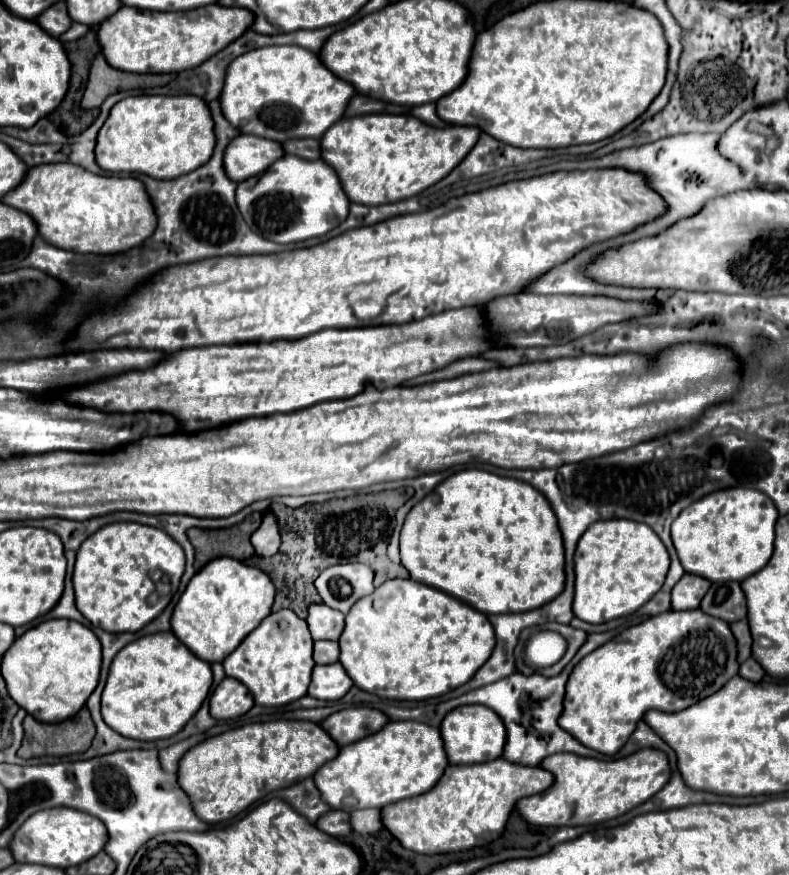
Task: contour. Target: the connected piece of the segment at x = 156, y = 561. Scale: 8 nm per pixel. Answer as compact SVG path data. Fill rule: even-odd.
M137 522L107 524L79 548L73 572L75 604L93 626L107 632L139 632L171 602L183 568L183 548L163 530Z

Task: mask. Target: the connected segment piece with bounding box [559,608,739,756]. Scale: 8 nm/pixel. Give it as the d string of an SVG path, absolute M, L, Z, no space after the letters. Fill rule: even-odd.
M699 608L685 612L667 610L659 616L647 618L637 626L627 628L613 640L587 654L573 668L567 682L567 694L563 702L563 712L559 716L559 726L565 732L571 732L573 738L577 738L583 746L613 756L629 740L637 722L647 710L685 710L699 700L715 694L727 680L737 674L737 670L737 646L727 622L703 614Z

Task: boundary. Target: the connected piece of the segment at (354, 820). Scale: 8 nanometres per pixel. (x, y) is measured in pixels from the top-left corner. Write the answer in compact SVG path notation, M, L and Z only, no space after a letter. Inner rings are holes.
M365 808L365 810L353 810L351 814L351 828L357 834L375 834L381 830L379 810L377 808Z

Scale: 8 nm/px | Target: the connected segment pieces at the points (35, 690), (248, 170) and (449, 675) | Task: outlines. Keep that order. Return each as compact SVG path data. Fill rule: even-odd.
M45 620L19 636L3 654L1 674L11 698L39 722L63 722L79 712L101 672L97 636L75 620Z
M239 134L237 138L231 140L231 146L227 146L225 150L223 168L233 182L241 182L267 170L267 166L271 166L271 162L279 160L281 156L283 148L279 142Z
M387 580L345 616L339 662L365 692L387 700L425 700L465 682L483 666L495 646L485 614L415 580Z

